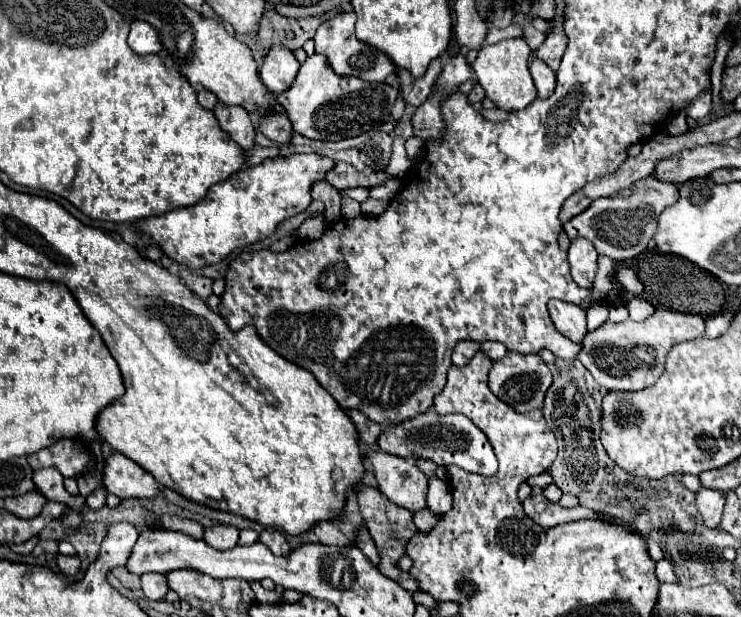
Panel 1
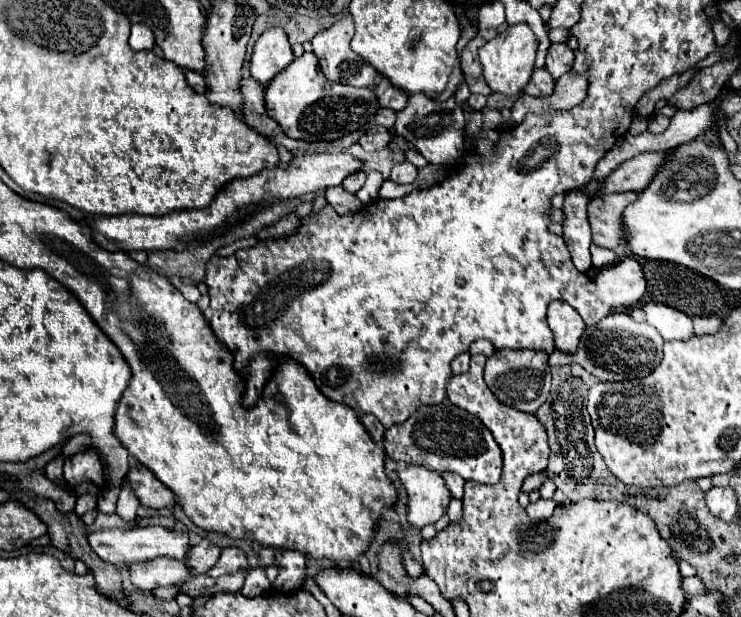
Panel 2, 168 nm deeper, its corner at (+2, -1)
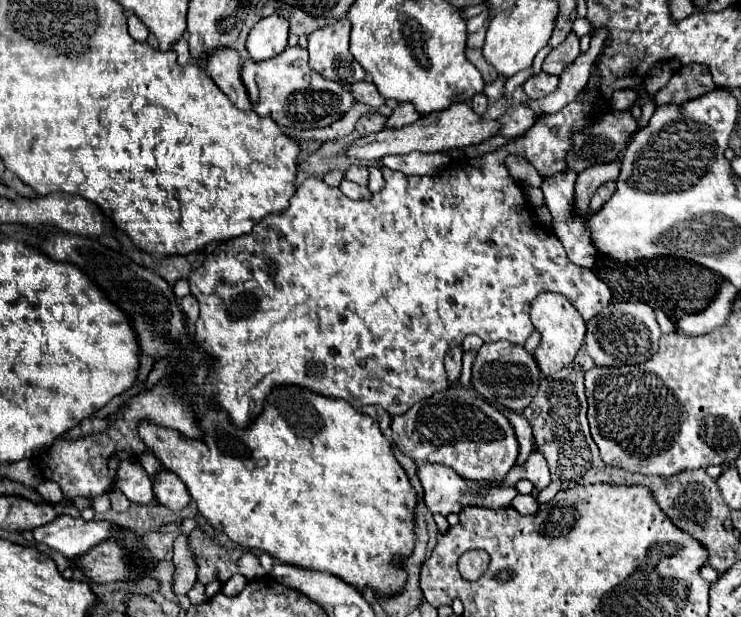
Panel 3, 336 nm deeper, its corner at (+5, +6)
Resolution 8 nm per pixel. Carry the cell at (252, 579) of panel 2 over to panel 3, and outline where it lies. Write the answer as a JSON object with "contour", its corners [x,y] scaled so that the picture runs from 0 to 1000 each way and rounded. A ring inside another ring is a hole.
{"contour":[[[313,932],[313,935],[302,945],[300,958],[302,958],[305,964],[321,964],[321,961],[329,955],[332,945],[335,945],[335,938],[332,938],[329,932]]]}

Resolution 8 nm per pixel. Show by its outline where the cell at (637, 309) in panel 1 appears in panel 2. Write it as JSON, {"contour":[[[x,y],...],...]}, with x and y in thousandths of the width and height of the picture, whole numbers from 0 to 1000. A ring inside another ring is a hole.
{"contour":[[[870,493],[873,522],[889,535],[897,551],[930,551],[937,545],[934,515],[895,493]]]}

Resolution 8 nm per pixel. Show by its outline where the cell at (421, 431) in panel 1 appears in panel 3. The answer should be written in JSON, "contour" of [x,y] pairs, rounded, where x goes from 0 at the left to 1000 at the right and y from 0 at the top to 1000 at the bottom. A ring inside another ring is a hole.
{"contour":[[[613,624],[594,634],[553,666],[529,676],[529,718],[540,734],[567,750],[594,750],[610,757],[626,776],[677,780],[696,750],[699,715],[683,676],[656,653],[642,634]]]}

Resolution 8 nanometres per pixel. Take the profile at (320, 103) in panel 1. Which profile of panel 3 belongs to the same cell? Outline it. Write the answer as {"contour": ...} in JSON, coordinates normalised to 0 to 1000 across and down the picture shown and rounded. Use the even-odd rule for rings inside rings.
{"contour":[[[405,73],[386,76],[383,86],[362,99],[343,102],[335,96],[327,105],[327,131],[337,154],[340,177],[351,190],[370,193],[378,206],[397,206],[397,209],[443,206],[480,167],[475,147],[421,115],[421,109],[416,105],[416,83],[408,79]]]}

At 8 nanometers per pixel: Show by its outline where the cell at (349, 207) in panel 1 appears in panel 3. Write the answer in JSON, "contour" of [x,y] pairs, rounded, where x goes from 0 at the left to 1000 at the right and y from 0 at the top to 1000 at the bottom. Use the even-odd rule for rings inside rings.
{"contour":[[[497,271],[497,277],[499,277],[499,287],[497,287],[497,306],[502,306],[502,310],[507,313],[510,306],[518,303],[518,287],[516,287],[513,274],[507,274],[507,271]]]}

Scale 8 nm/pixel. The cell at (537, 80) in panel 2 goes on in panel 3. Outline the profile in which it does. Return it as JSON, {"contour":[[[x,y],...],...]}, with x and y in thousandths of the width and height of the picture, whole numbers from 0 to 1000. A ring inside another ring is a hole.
{"contour":[[[729,115],[726,122],[715,125],[710,135],[707,135],[707,147],[715,160],[729,160],[729,157],[737,157],[742,154],[745,147],[750,147],[753,141],[753,125],[750,122],[740,122],[734,115]]]}

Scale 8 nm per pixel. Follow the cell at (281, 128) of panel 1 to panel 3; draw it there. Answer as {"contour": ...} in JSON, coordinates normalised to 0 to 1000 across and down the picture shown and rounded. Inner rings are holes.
{"contour":[[[297,79],[297,83],[289,83],[281,92],[278,118],[286,125],[286,131],[297,141],[297,147],[324,180],[337,180],[340,167],[337,167],[332,141],[329,141],[329,135],[324,128],[324,105],[327,105],[327,96],[324,96],[321,83],[316,83],[316,79]]]}

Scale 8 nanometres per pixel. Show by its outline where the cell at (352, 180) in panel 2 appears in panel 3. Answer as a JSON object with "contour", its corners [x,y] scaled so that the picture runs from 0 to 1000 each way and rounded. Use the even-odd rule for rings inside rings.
{"contour":[[[475,267],[467,277],[467,290],[483,297],[483,300],[494,300],[497,297],[497,271],[494,267]]]}

